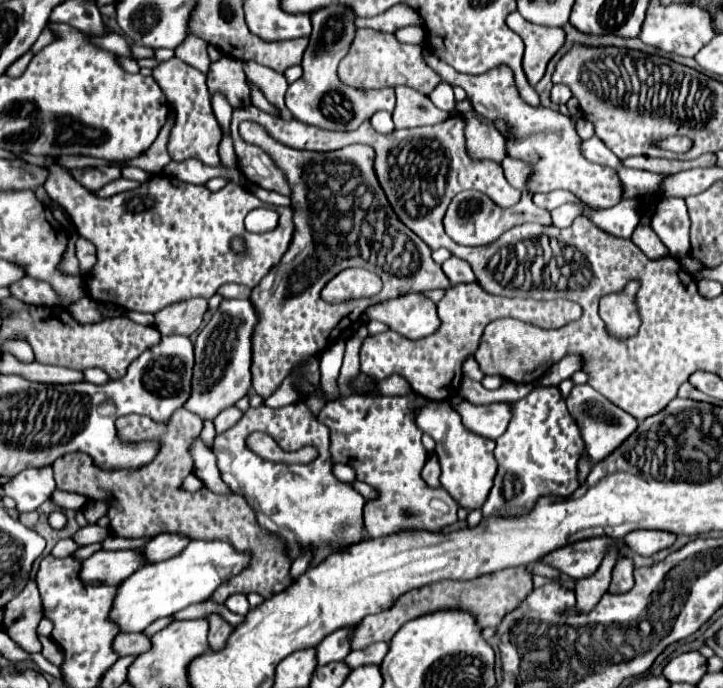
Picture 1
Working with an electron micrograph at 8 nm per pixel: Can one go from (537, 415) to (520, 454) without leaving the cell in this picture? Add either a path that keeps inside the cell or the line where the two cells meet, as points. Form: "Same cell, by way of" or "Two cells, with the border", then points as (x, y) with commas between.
Same cell, by way of (530, 433)

